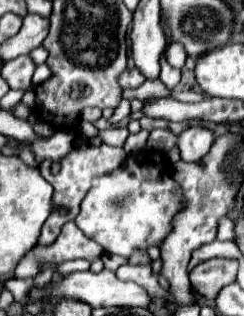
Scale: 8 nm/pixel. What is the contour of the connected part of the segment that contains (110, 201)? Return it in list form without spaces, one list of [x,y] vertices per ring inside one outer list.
[[[142,151],[128,155],[124,163],[94,179],[88,195],[82,201],[80,213],[74,219],[84,235],[104,247],[106,253],[130,257],[134,251],[146,251],[148,247],[160,247],[172,231],[174,217],[186,207],[182,189],[168,173],[170,163],[162,151]]]

